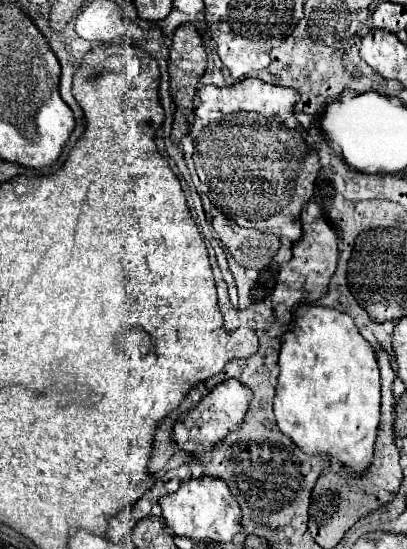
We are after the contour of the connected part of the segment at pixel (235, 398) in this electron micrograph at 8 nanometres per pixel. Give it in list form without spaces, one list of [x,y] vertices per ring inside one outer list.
[[[234,378],[220,382],[194,408],[190,408],[186,414],[182,414],[174,422],[172,440],[176,442],[176,446],[180,450],[186,450],[186,452],[196,454],[196,452],[212,450],[214,444],[218,444],[226,434],[234,432],[242,424],[250,400],[252,400],[252,390],[248,386],[244,386],[242,382],[238,382]]]

